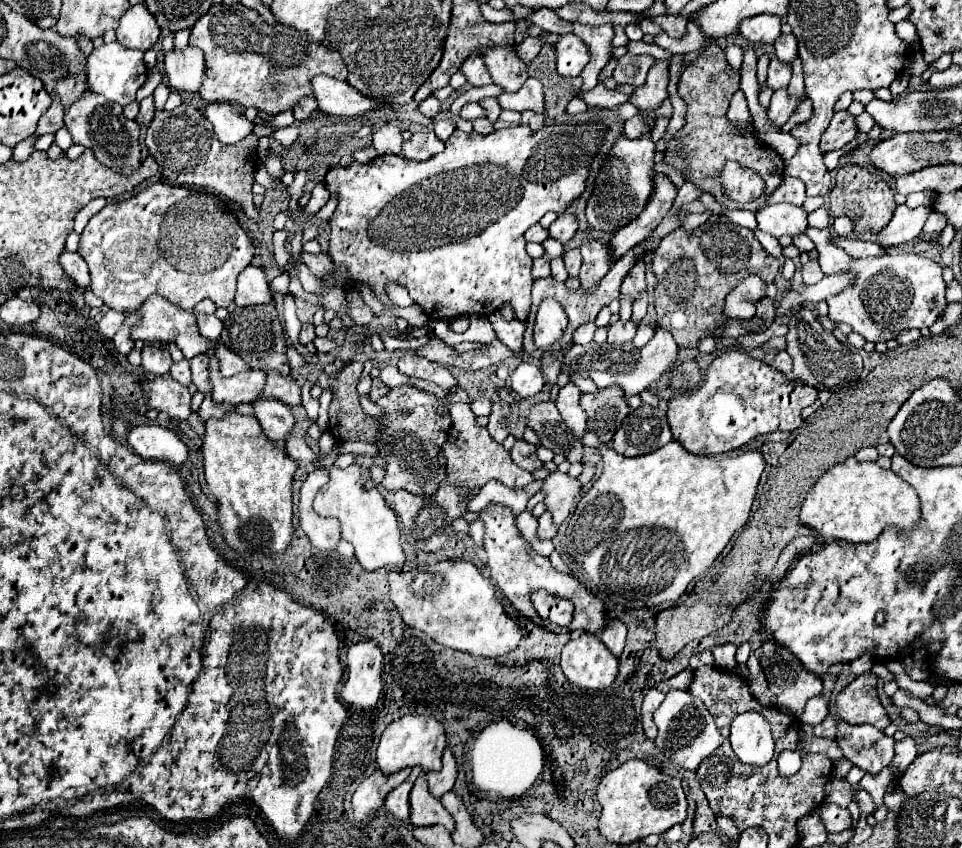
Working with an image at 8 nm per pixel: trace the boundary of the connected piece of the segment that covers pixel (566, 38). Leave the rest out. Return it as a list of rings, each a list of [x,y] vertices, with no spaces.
[[[574,33],[560,35],[560,41],[554,43],[554,49],[556,49],[558,73],[562,77],[578,77],[584,65],[590,61],[588,47]]]

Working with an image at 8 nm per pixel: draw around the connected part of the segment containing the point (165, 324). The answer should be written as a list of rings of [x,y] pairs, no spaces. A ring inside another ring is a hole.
[[[150,295],[136,311],[126,311],[124,315],[140,315],[140,321],[136,325],[130,327],[130,337],[132,341],[158,341],[158,343],[176,343],[180,347],[180,351],[184,353],[186,359],[192,359],[194,355],[200,355],[200,353],[206,353],[208,349],[214,349],[216,347],[216,341],[204,341],[204,337],[198,335],[198,329],[196,329],[196,319],[192,313],[176,307],[174,303],[170,303],[168,299],[160,297],[160,295]]]

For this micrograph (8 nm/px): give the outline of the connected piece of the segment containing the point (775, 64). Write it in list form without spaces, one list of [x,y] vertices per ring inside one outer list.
[[[776,57],[770,61],[768,67],[768,79],[766,79],[766,87],[770,87],[772,91],[778,89],[786,89],[790,83],[790,75],[792,75],[792,67],[784,65],[780,61],[776,61]]]

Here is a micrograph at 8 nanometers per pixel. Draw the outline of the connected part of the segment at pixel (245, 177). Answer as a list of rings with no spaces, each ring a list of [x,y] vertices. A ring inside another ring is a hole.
[[[182,103],[174,111],[156,111],[146,133],[146,147],[150,155],[158,161],[160,171],[166,179],[182,187],[192,185],[224,195],[230,201],[236,201],[252,221],[262,223],[260,211],[252,205],[252,171],[258,157],[256,145],[258,137],[254,133],[250,133],[236,145],[224,145],[216,141],[208,119],[196,107],[186,103]]]

